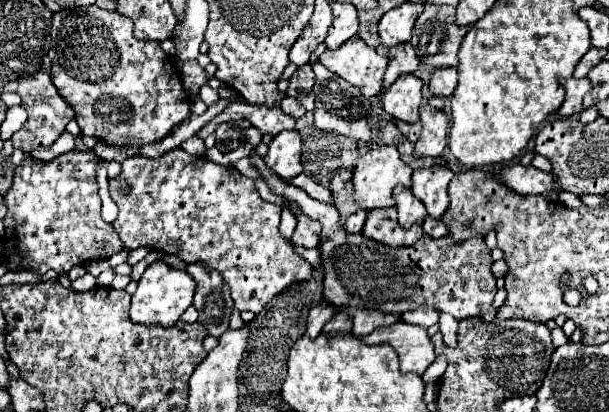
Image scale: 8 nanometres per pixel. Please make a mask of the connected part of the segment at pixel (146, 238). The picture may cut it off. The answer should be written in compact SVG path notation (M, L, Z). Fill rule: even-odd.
M176 147L158 159L134 155L122 163L120 175L110 181L110 195L120 209L114 229L128 249L156 247L186 263L202 261L206 267L222 273L224 281L232 289L234 307L238 311L262 313L262 309L266 309L270 301L294 281L308 281L312 277L312 265L296 253L288 239L280 235L280 207L260 199L254 189L254 181L238 173L234 167L224 167L208 159L202 161L200 157L188 155L182 147ZM122 183L130 187L128 193L120 191Z

